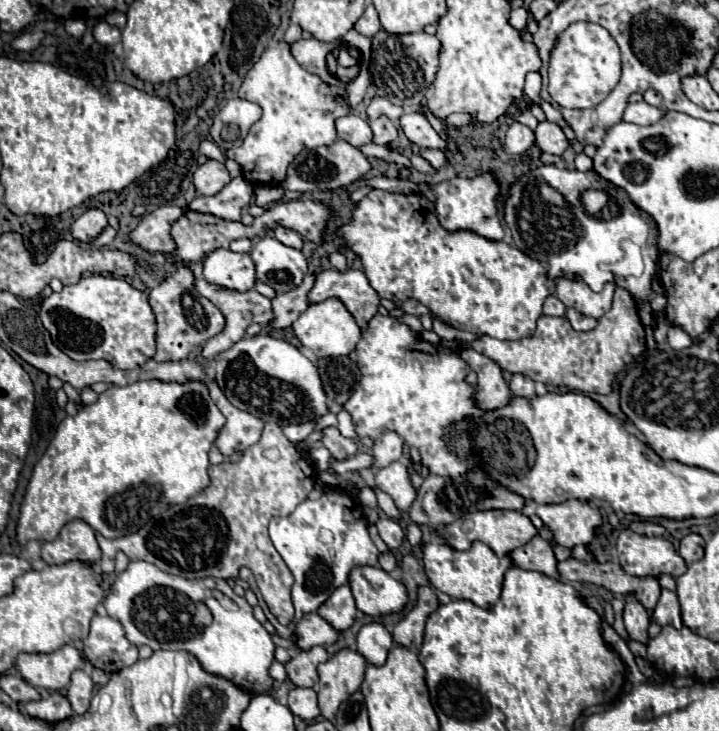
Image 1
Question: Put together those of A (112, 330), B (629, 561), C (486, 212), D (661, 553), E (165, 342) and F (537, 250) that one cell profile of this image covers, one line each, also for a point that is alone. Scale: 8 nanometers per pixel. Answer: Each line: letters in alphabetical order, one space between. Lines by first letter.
A
B D
C
E
F

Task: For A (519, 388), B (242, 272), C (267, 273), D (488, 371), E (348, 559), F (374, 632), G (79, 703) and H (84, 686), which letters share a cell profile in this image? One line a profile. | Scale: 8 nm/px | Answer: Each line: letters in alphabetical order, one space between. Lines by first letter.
A
B
C
D
E
F
G H

